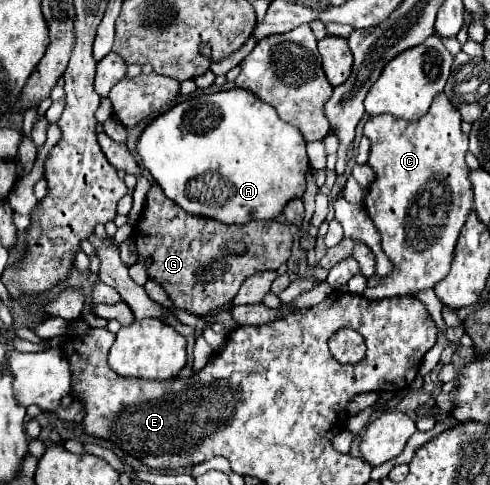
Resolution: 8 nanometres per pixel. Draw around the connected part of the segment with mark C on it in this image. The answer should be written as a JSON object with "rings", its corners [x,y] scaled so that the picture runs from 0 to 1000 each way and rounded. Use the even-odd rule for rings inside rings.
{"rings":[[[900,192],[884,208],[876,233],[855,249],[827,247],[824,254],[824,247],[794,235],[765,237],[745,254],[741,274],[757,287],[753,340],[769,357],[765,377],[753,386],[745,431],[778,480],[786,526],[802,542],[802,559],[782,571],[769,590],[749,592],[741,610],[749,616],[782,616],[847,608],[851,600],[884,596],[900,575],[908,575],[908,567],[916,567],[937,476],[949,464],[957,435],[965,435],[965,390],[957,377],[957,344],[949,336],[953,278],[941,270],[941,233]]]}

